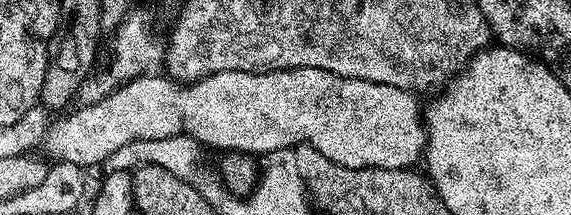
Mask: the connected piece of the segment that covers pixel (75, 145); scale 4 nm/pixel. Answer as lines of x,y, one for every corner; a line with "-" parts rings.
273,68
270,72
243,72
242,70
222,70
218,74
210,74
201,80
191,82
181,82
161,74
145,74
137,76
135,80
129,80
126,84
121,84
106,98
102,98
96,104
77,107
77,112
72,112
69,116
64,116
60,121
53,123
44,136
42,145
43,151
46,150
52,155
53,161
65,160
66,162
76,163
78,167
91,170
95,164
103,165
114,154
114,150
124,146
126,142
134,140
157,140
158,138
170,138
171,136
188,136
196,140
201,146
208,144
212,148
224,149
230,154
267,154
277,152
283,148
295,149
297,144
309,144
318,150
318,154
326,154
330,162
338,162
338,166
347,168
407,168
421,163
424,154
426,137
424,134
424,118
422,115
422,104
419,104
417,93
407,92
398,86
386,86
378,82
366,82
358,78
346,78
326,70
317,68

